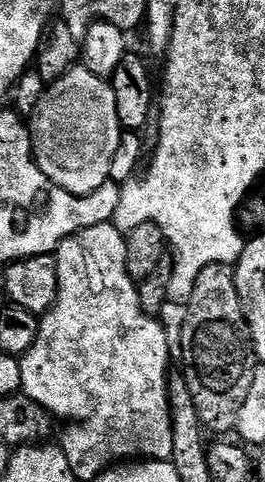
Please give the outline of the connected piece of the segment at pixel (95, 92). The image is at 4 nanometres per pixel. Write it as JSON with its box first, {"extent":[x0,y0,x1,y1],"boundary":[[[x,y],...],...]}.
{"extent":[29,64,123,194],"boundary":[[[81,64],[73,66],[60,80],[49,83],[33,114],[29,115],[30,143],[34,149],[34,162],[60,188],[73,194],[91,194],[110,181],[112,156],[120,148],[123,128],[116,116],[116,92],[107,79],[92,76]]]}

